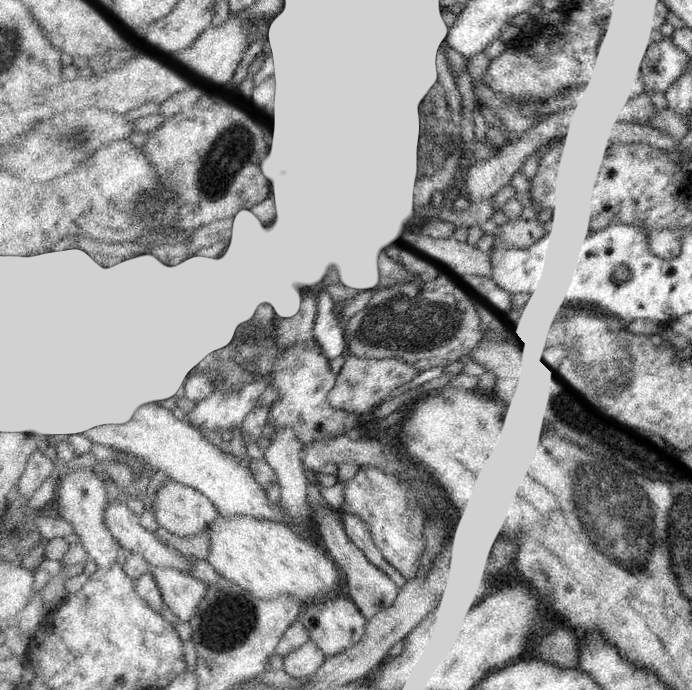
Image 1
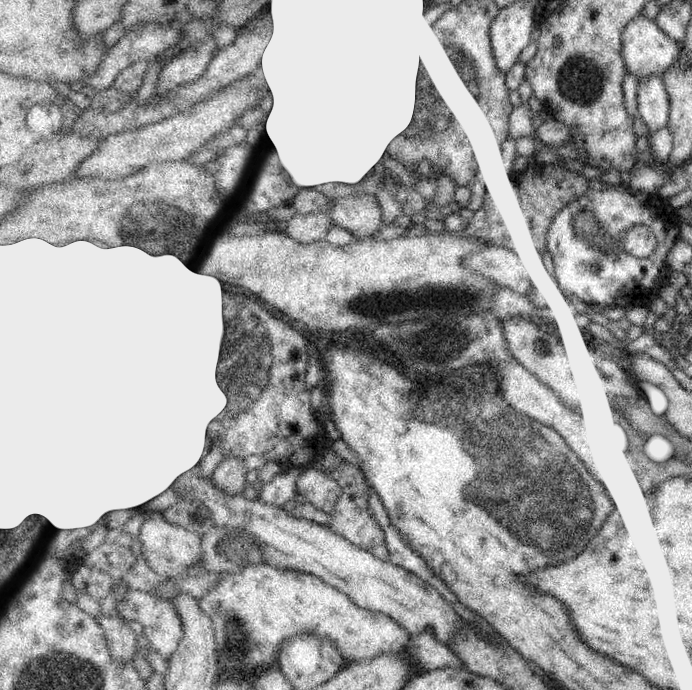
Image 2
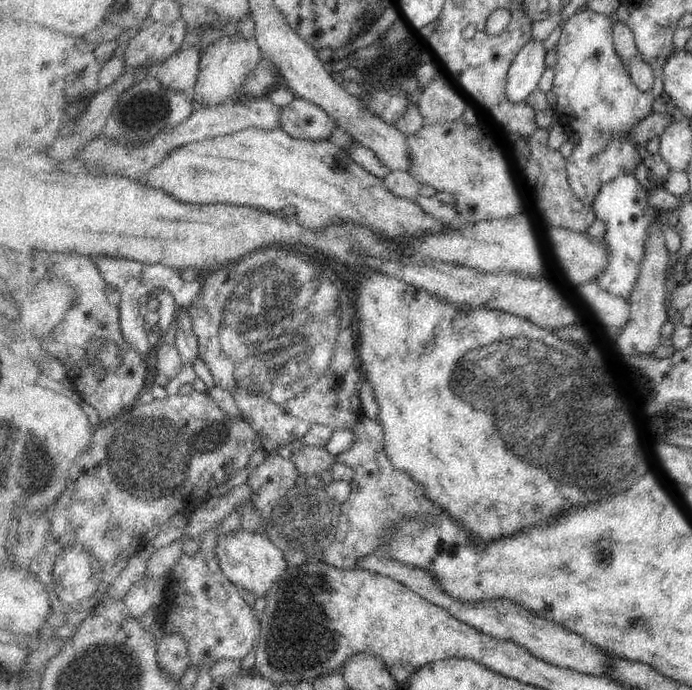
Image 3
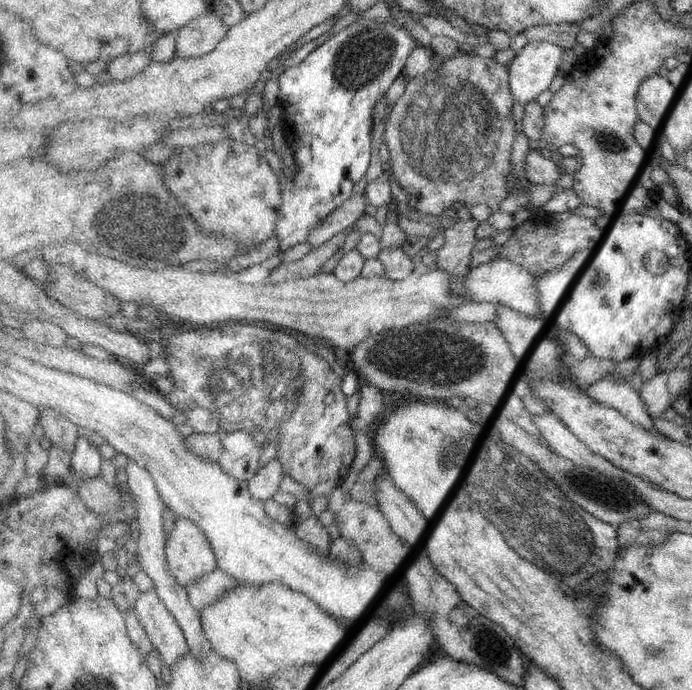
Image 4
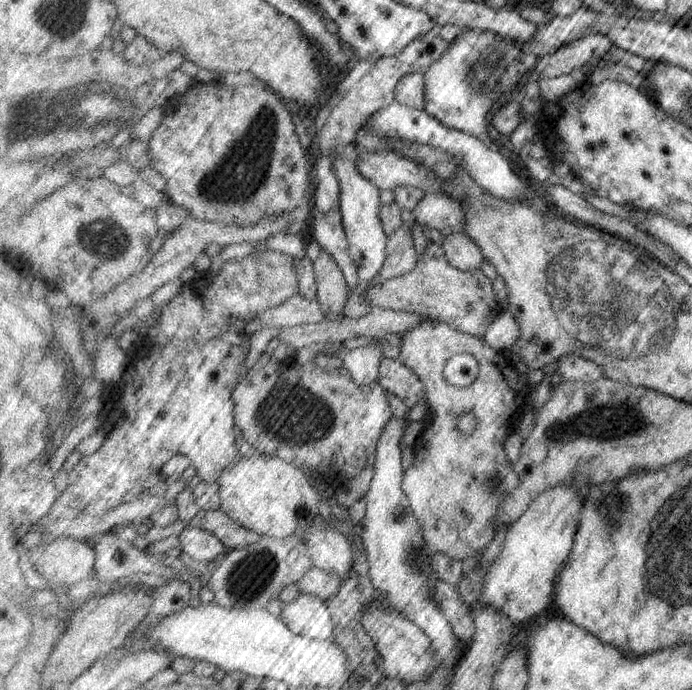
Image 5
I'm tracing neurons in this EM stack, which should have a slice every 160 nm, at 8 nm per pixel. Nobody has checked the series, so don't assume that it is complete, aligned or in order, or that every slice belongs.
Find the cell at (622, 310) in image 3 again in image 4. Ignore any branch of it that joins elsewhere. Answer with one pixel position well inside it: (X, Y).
(502, 281)

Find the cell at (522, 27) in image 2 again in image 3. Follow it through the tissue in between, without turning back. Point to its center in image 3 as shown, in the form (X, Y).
(528, 70)

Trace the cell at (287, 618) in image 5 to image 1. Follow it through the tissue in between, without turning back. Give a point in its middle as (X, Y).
(307, 661)

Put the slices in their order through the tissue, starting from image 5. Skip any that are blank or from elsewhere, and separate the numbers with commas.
5, 1, 4, 2, 3

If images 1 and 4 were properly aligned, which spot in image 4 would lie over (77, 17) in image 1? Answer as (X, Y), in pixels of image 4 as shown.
(87, 27)

